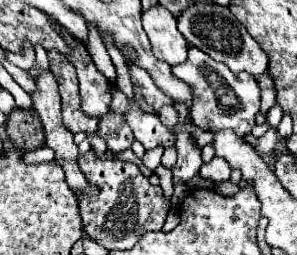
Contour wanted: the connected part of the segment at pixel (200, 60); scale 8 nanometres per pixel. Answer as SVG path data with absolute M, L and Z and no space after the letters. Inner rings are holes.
M189 45L187 61L181 65L175 65L171 71L175 77L189 83L195 93L195 103L191 107L191 119L197 127L205 131L207 127L213 127L215 131L233 129L239 137L245 137L251 133L251 129L255 127L255 115L259 109L259 87L257 87L257 81L249 73L233 73L231 69L227 69L227 65L213 61L209 55L205 55L193 45ZM223 95L233 95L237 99L237 105L233 107L221 105Z

